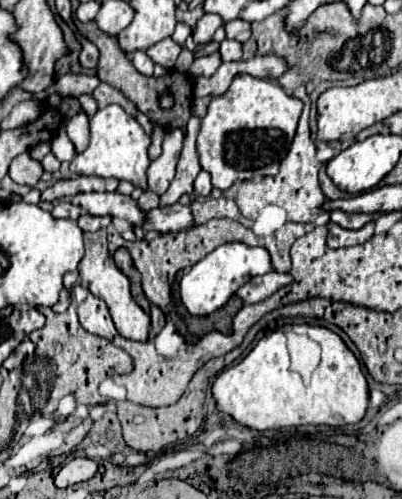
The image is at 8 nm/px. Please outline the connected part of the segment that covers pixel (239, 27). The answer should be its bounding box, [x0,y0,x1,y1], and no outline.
[224,20,250,42]

